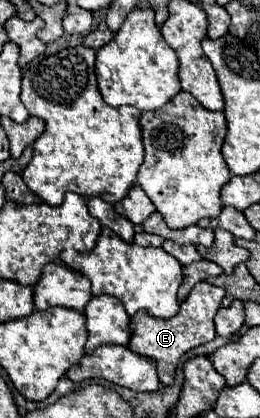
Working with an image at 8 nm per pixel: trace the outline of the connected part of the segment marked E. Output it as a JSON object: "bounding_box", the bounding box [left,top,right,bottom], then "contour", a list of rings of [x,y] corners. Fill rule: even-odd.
{"bounding_box":[129,282,225,386],"contour":[[[199,282],[199,284],[195,284],[191,294],[187,296],[187,300],[181,302],[179,312],[173,318],[153,318],[147,312],[137,312],[131,318],[129,350],[137,352],[137,354],[143,354],[143,356],[155,358],[157,360],[159,380],[161,380],[161,384],[169,386],[169,382],[173,382],[173,378],[175,378],[175,370],[177,370],[179,358],[185,352],[189,352],[191,348],[207,344],[207,342],[211,342],[217,336],[213,318],[215,318],[217,310],[221,308],[223,298],[225,298],[225,290],[223,288],[213,286],[209,282]]]}

